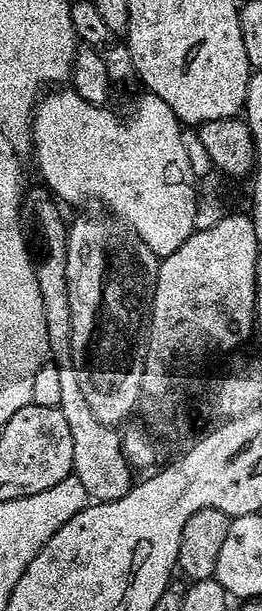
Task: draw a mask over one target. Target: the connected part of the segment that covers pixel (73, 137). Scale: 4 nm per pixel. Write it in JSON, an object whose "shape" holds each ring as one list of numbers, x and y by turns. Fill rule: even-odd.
{"shape":[[65,90,46,91,38,99,36,108,33,109,33,118,31,121,33,152,37,155,37,168,41,171,41,176,45,179,46,186,50,188,51,191,49,192,65,206,68,206,68,204,81,204,84,200,98,200,103,207,110,208,113,211,110,213,114,217,120,218,132,228,135,234,139,234,139,238,143,238,143,242,147,242,147,246,159,258,167,257,175,250,179,250,179,246,183,246,183,242,187,242,189,235,195,231,195,214,197,213,199,192,193,189,193,164,189,161,188,150,185,149,185,136,181,133,183,125,178,120,177,115,171,110,171,106,167,106,167,102,163,102,163,98,159,98,154,92,146,91,144,93,145,96,138,98,137,105,133,108,133,113,126,120,120,120,112,112,112,107,87,102,78,92,72,90,61,91]]}

